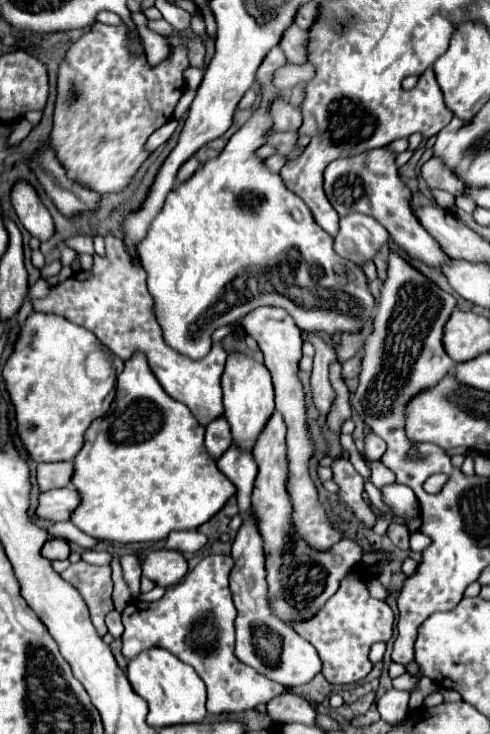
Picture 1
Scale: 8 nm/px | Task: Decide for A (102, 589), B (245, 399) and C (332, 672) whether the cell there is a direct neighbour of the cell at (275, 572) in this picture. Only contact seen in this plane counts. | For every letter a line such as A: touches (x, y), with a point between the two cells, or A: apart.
A: apart
B: touches (262, 429)
C: touches (308, 617)

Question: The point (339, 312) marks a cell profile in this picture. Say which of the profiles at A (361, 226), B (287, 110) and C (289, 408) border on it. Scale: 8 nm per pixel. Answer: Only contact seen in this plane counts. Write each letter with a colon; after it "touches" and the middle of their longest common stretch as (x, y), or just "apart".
A: touches (342, 256)
B: touches (271, 112)
C: touches (277, 307)

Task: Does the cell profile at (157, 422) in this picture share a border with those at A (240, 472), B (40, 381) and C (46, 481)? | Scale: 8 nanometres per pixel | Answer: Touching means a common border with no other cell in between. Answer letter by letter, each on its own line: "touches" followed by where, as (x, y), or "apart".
A: touches (226, 477)
B: touches (89, 427)
C: touches (73, 473)

